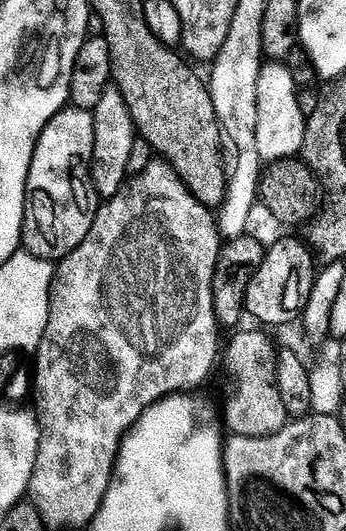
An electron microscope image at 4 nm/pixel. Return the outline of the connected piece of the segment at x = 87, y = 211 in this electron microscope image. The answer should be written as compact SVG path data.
M66 106L57 111L52 122L42 130L34 150L34 166L30 169L28 188L32 193L33 211L34 208L38 211L38 232L62 258L87 240L99 215L100 197L94 185L96 116L90 111L86 106Z

